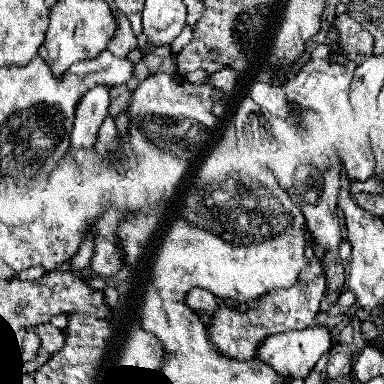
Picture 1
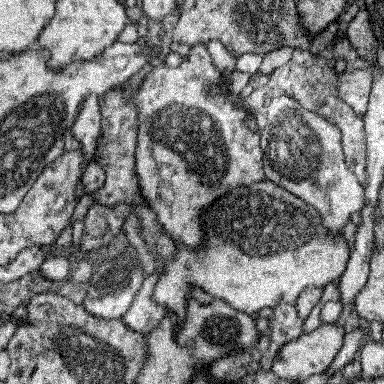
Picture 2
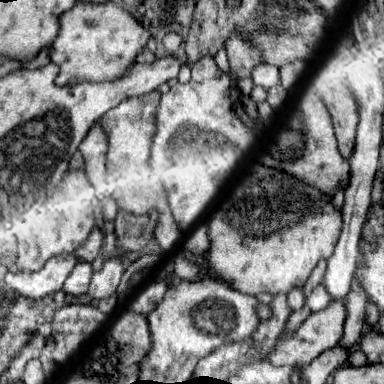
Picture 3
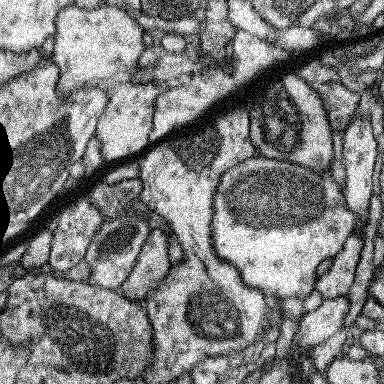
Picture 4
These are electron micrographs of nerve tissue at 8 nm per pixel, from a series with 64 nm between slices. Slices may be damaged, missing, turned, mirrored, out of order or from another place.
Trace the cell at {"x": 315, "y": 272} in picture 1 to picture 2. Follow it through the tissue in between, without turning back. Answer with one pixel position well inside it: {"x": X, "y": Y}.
{"x": 310, "y": 297}

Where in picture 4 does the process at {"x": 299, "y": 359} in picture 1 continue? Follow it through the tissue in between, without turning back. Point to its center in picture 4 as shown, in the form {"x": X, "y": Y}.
{"x": 318, "y": 325}

